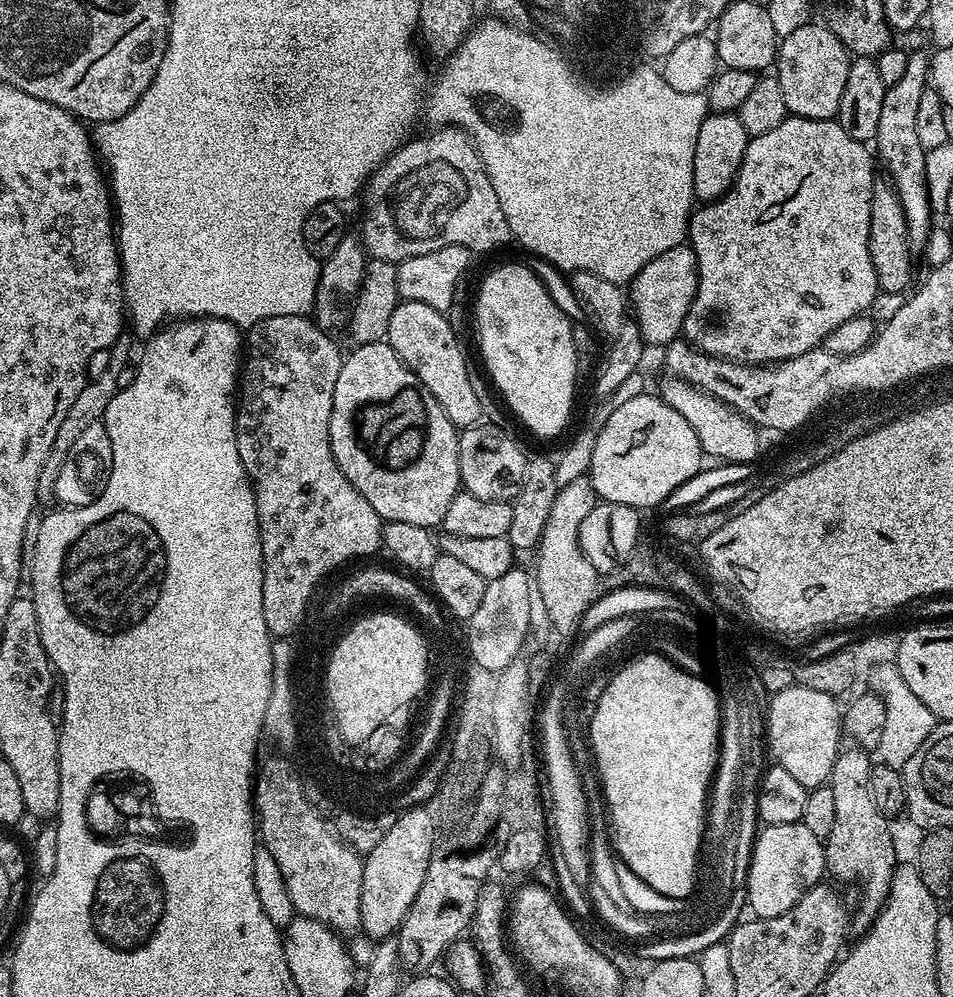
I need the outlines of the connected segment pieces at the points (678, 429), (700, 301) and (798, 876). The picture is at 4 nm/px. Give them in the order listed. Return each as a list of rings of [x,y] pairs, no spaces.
[[[643,394],[618,406],[596,436],[590,479],[597,497],[609,504],[625,504],[637,510],[663,505],[676,487],[694,478],[702,469],[702,451],[695,430],[682,414],[656,394]]]
[[[791,114],[778,126],[774,126],[774,130],[766,130],[766,134],[758,134],[749,139],[746,154],[742,154],[742,166],[738,166],[738,174],[726,195],[719,200],[701,203],[693,211],[688,222],[686,240],[698,258],[698,290],[694,294],[694,302],[690,302],[690,310],[684,319],[683,339],[711,356],[740,360],[744,364],[775,364],[801,356],[812,348],[823,345],[828,335],[838,326],[842,326],[847,319],[867,313],[871,309],[880,287],[874,272],[874,262],[870,260],[868,245],[870,202],[874,183],[874,175],[872,176],[874,156],[870,148],[868,153],[868,148],[867,143],[856,141],[846,134],[836,118],[819,120]]]
[[[802,822],[761,827],[752,846],[751,864],[748,867],[747,907],[752,907],[752,912],[762,919],[782,915],[812,887],[820,884],[820,875],[825,875],[825,872],[821,837],[810,834]]]

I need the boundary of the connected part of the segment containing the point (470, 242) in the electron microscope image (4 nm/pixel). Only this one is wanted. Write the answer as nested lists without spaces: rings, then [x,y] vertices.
[[[440,126],[432,131],[436,132],[401,144],[367,181],[363,196],[368,217],[359,235],[369,257],[399,262],[451,244],[461,244],[469,253],[476,254],[488,252],[492,247],[500,248],[512,240],[506,214],[502,214],[502,206],[498,206],[498,194],[494,194],[494,186],[490,186],[490,178],[484,173],[471,136],[463,128],[451,126]]]

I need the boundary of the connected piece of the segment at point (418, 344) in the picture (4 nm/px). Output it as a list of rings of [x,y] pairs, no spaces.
[[[401,300],[396,305],[394,314],[390,314],[386,343],[420,379],[421,386],[440,403],[446,412],[446,418],[450,418],[455,428],[463,430],[481,423],[480,396],[472,385],[468,360],[460,349],[460,340],[448,318],[445,313],[434,310],[434,306],[426,306],[426,302]]]

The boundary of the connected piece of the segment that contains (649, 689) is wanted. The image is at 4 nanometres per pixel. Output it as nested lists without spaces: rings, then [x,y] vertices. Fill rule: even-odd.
[[[643,654],[632,660],[634,667],[628,668],[623,676],[615,680],[604,696],[604,701],[600,704],[600,710],[596,714],[593,735],[595,737],[596,751],[599,752],[600,765],[604,771],[604,779],[607,780],[608,796],[611,796],[612,808],[615,808],[616,828],[618,838],[614,843],[615,851],[658,894],[666,894],[677,901],[685,901],[691,894],[694,886],[694,870],[692,865],[692,855],[696,849],[697,828],[700,825],[700,804],[701,796],[704,792],[705,776],[708,776],[709,761],[712,760],[712,747],[721,735],[721,713],[720,703],[717,700],[715,688],[704,680],[701,676],[692,676],[690,673],[681,670],[664,656]]]

